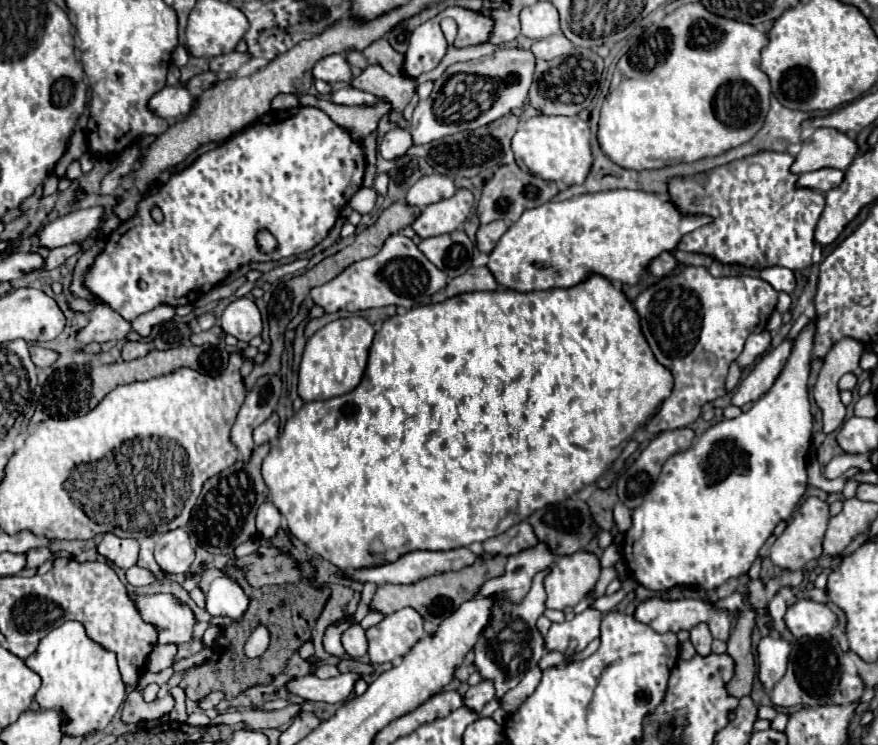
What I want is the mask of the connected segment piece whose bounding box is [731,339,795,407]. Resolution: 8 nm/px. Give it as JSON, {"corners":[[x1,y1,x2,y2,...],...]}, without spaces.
{"corners":[[785,339,779,347,775,347,767,355,763,355,763,359,753,367,753,371,739,383,731,403,741,407,749,401,757,401,765,391,769,391,789,357,793,343,795,343,793,339]]}

